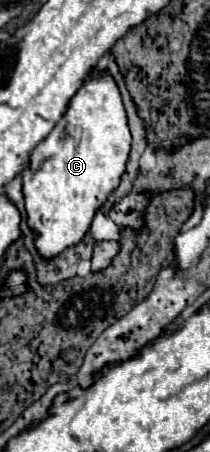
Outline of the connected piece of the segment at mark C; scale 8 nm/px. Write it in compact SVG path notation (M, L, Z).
M92 69L56 127L32 149L28 167L22 171L28 225L38 233L36 247L42 257L56 257L86 235L96 209L120 183L130 141L128 119L116 81L110 73Z

